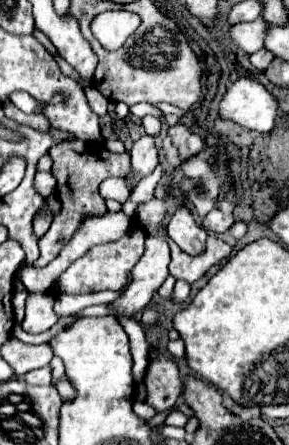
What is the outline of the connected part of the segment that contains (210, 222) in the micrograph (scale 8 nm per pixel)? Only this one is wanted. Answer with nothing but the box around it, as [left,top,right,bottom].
[203,208,235,232]

